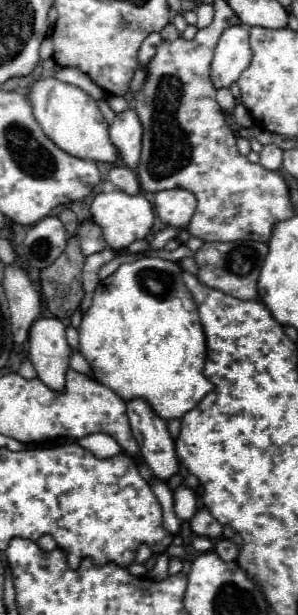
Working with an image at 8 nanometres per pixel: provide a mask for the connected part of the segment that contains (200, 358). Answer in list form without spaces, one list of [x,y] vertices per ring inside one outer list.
[[[143,257],[133,263],[123,263],[113,275],[99,283],[93,303],[79,325],[79,351],[87,359],[93,377],[115,391],[123,401],[147,401],[153,413],[165,421],[181,419],[213,389],[213,383],[203,375],[207,345],[199,311],[195,311],[197,305],[181,273],[177,263],[161,257]]]

